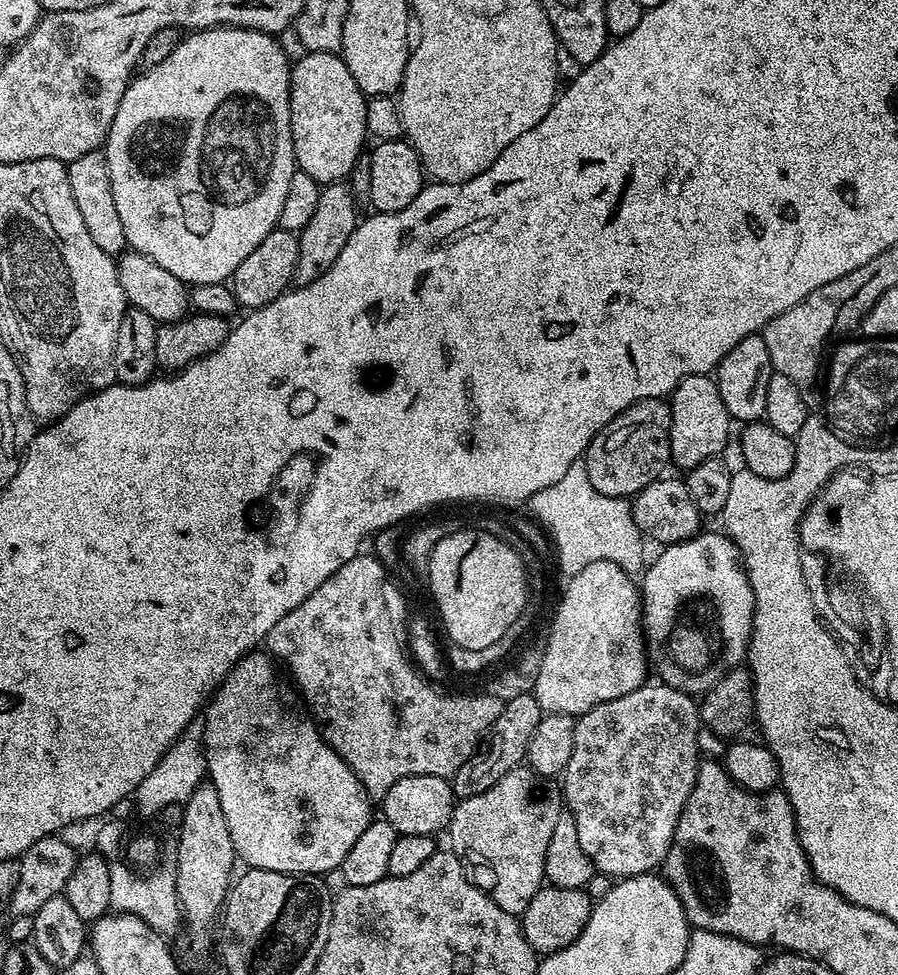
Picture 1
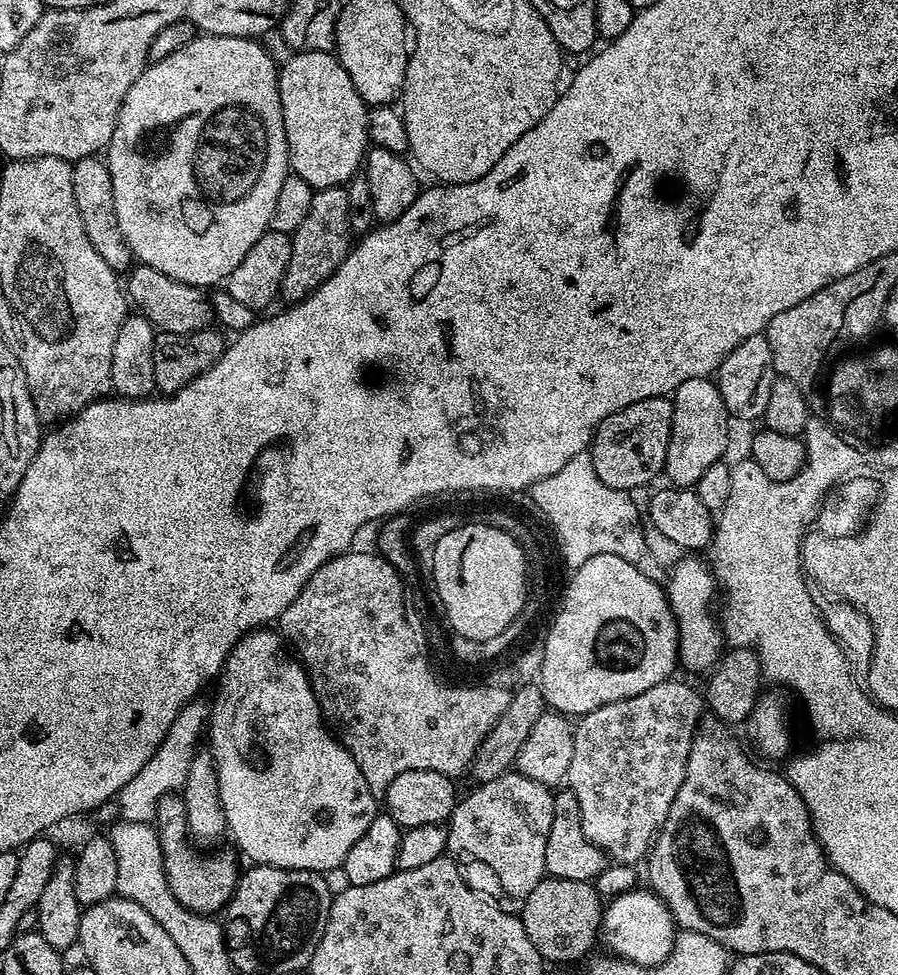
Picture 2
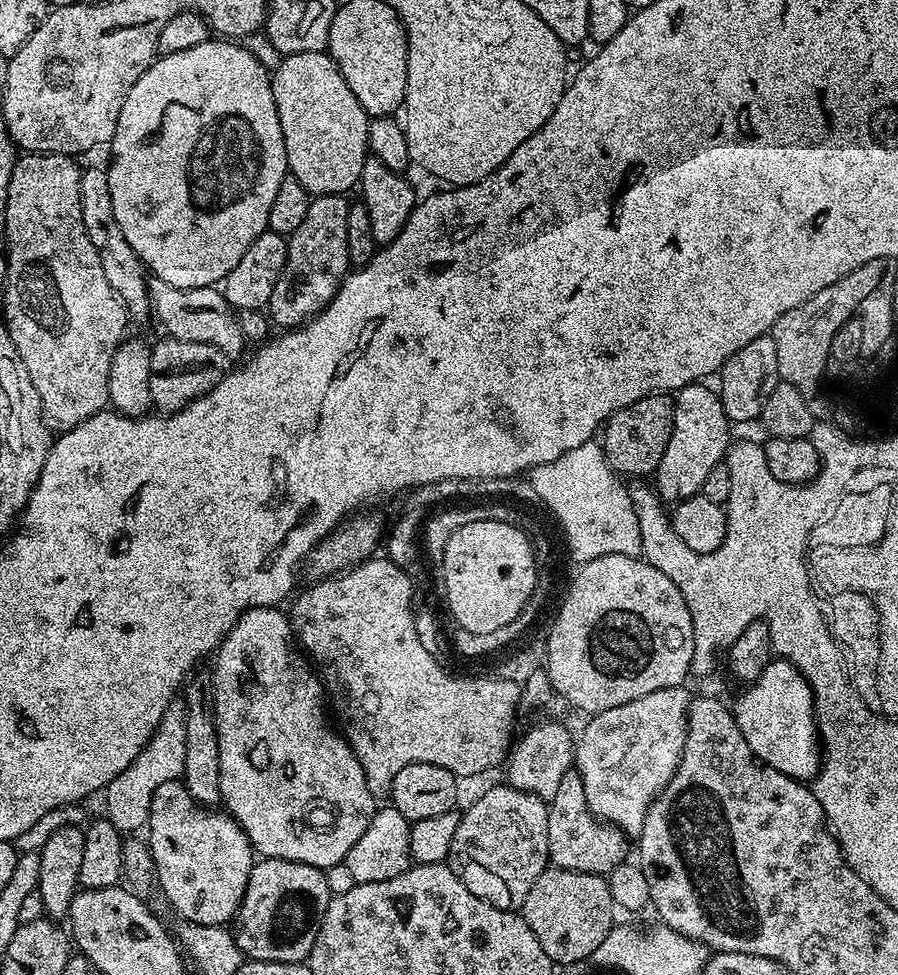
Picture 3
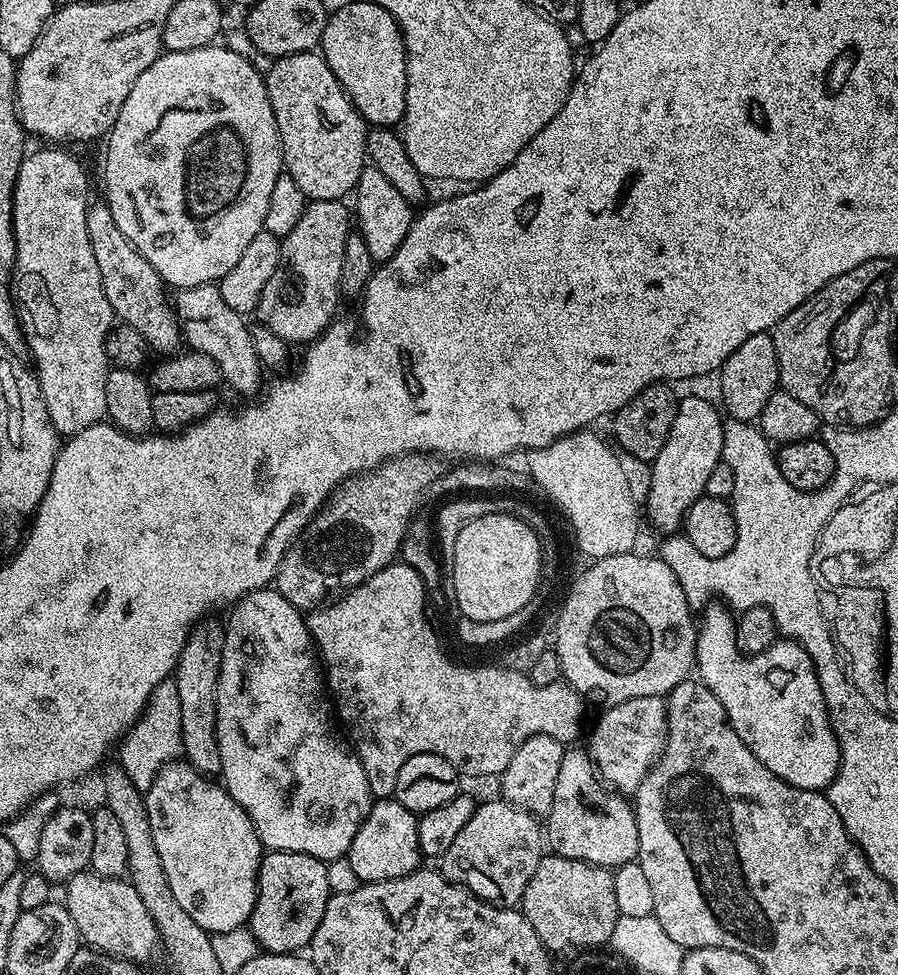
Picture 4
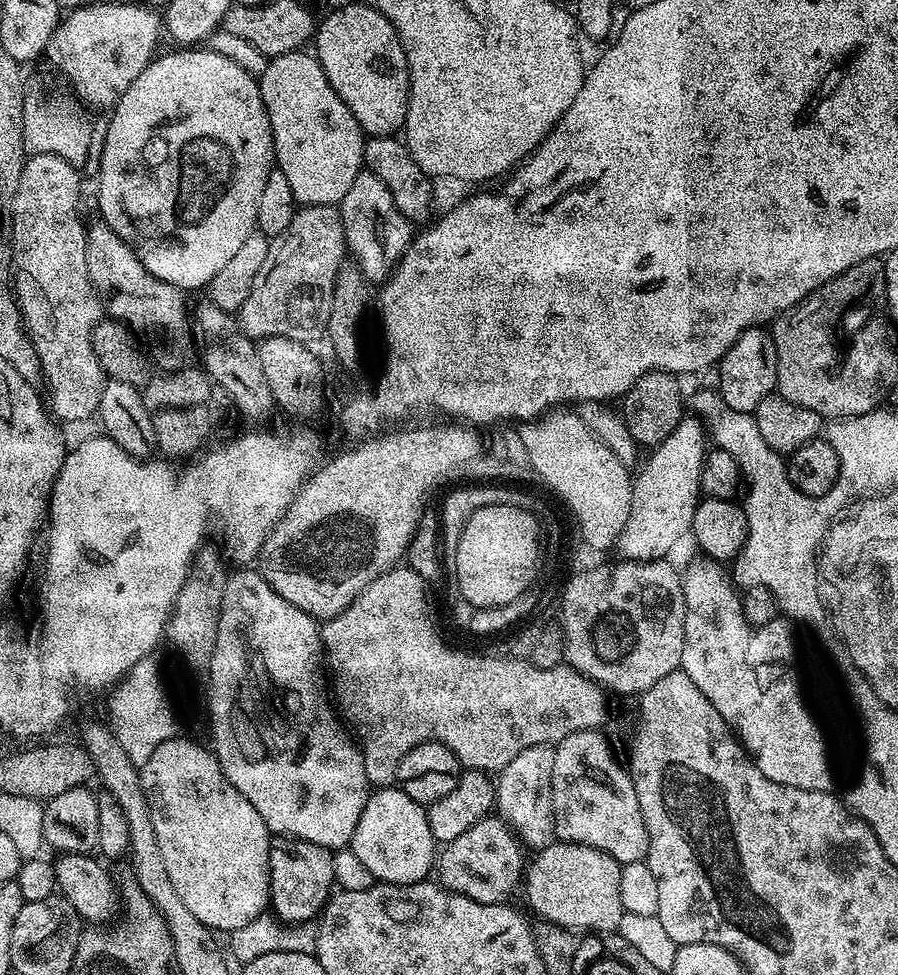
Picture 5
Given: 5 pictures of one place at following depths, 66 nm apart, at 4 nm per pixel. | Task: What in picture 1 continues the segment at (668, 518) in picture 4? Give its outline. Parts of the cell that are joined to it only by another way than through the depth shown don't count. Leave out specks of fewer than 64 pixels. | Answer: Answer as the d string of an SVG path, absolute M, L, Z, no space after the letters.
M711 375L691 376L680 383L670 393L672 409L672 429L670 430L671 463L681 470L698 466L698 462L710 460L721 455L720 451L728 444L728 435L732 432L734 421L728 415L718 394L718 386Z

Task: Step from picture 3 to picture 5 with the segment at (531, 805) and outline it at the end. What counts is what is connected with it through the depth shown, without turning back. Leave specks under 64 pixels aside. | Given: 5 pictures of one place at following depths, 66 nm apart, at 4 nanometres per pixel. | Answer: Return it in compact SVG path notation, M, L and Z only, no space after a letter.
M489 814L474 822L466 834L443 845L438 856L439 883L449 892L468 896L474 902L502 904L511 901L512 891L519 889L526 872L525 845L519 835L499 815Z

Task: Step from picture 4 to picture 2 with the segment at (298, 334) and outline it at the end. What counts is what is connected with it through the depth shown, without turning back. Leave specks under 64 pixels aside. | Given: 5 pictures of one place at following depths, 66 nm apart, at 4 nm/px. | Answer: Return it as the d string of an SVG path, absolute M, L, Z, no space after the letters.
M347 187L317 188L313 191L310 214L306 214L302 226L291 233L290 266L286 266L286 274L280 283L280 296L283 299L288 299L288 302L305 300L347 258L348 249L354 240L347 217L348 209Z

